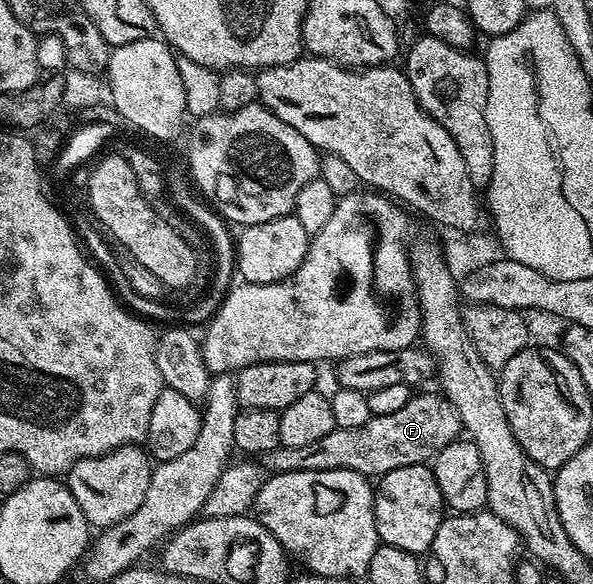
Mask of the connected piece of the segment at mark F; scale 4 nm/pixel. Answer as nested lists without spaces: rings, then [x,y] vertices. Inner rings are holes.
[[[417,393],[398,412],[378,414],[362,428],[334,429],[330,436],[322,436],[299,448],[279,446],[274,452],[259,455],[258,461],[272,474],[286,472],[314,472],[315,470],[353,470],[365,476],[383,476],[394,468],[406,468],[431,463],[446,444],[457,441],[462,434],[460,416],[454,404],[443,393]]]

